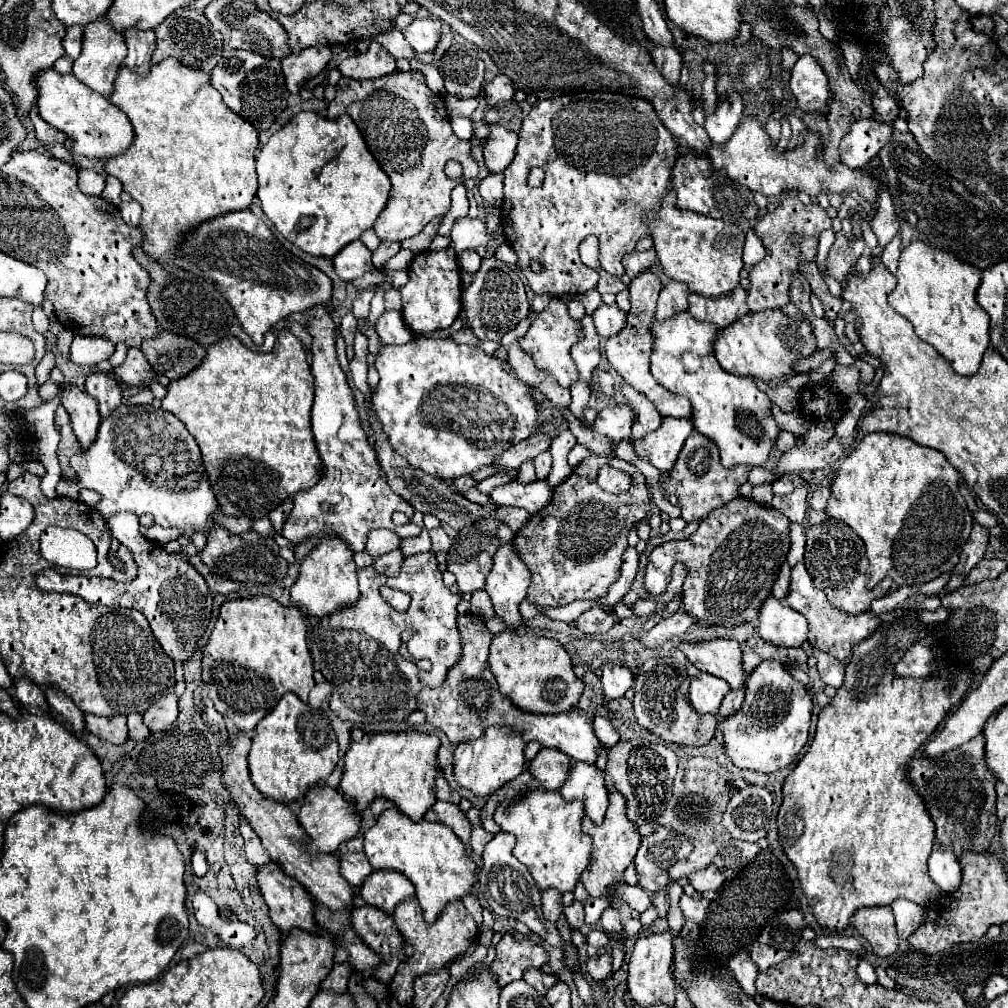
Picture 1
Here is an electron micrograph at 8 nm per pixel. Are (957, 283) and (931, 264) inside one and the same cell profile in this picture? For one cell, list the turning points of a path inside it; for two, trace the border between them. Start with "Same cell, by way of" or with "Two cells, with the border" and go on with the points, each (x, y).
Same cell, by way of (945, 278)

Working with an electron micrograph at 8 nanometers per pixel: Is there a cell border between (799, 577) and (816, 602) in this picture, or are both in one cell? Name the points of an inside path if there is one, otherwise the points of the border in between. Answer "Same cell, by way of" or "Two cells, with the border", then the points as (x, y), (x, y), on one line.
Same cell, by way of (806, 589)

